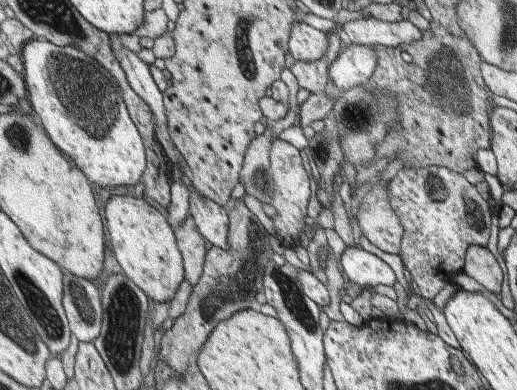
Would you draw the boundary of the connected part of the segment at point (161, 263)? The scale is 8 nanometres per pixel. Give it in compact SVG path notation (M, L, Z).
M113 196L104 210L107 212L107 232L111 235L113 252L125 275L140 286L151 300L169 303L183 284L186 269L178 236L169 217L165 218L157 208L135 196Z

